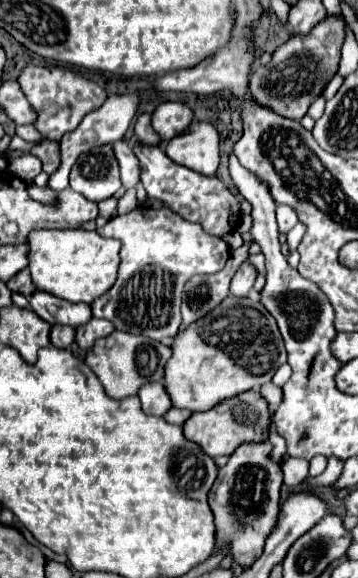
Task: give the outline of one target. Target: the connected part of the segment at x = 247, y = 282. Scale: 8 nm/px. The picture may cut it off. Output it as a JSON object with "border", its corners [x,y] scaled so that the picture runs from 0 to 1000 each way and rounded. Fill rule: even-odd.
{"border":[[[679,457],[645,484],[640,509],[656,516],[684,516],[696,509],[696,502],[707,498],[707,488],[712,488],[712,464],[701,457]]]}

